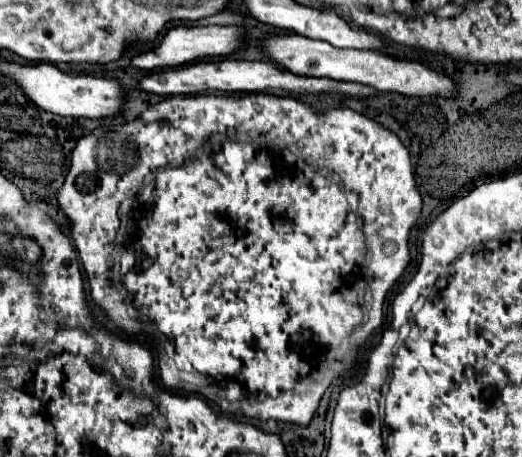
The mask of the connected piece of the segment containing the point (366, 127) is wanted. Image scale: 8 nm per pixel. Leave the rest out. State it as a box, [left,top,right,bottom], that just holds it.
[56,94,422,426]

